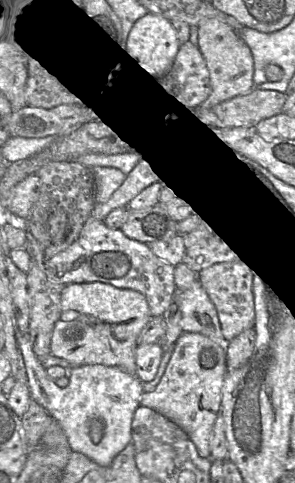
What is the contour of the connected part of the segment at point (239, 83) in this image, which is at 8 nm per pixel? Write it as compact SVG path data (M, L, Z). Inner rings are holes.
M209 18L199 23L197 34L196 46L205 60L211 85L210 94L201 106L215 106L253 90L253 57L238 33L226 23L216 18Z

